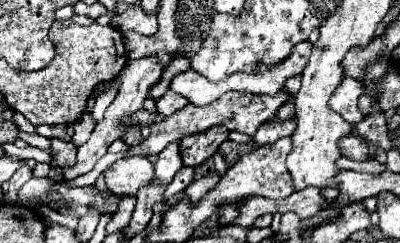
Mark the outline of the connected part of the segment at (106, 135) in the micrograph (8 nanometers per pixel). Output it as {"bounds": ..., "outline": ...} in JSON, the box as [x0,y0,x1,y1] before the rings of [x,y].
{"bounds":[64,55,164,179],"outline":[[[148,55],[148,57],[134,59],[134,61],[128,61],[128,63],[126,63],[126,67],[124,67],[122,73],[120,73],[122,85],[120,85],[120,91],[118,91],[116,99],[114,99],[112,105],[106,109],[104,119],[94,127],[90,139],[88,139],[82,147],[78,147],[78,161],[76,161],[76,167],[74,167],[74,169],[64,169],[64,179],[74,179],[74,177],[84,175],[84,173],[88,173],[88,171],[94,169],[96,161],[108,151],[108,145],[110,145],[114,139],[118,139],[118,137],[124,135],[124,131],[126,131],[126,127],[128,127],[128,123],[130,123],[130,115],[142,109],[142,103],[144,103],[144,99],[148,97],[148,89],[160,79],[162,69],[164,69],[164,65],[162,65],[154,55]]]}

